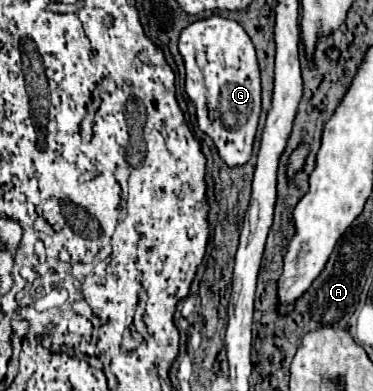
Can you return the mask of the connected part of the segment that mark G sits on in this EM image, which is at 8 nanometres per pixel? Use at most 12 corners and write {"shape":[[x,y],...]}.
{"shape":[[223,16],[179,36],[197,126],[227,166],[251,158],[255,46]]}

